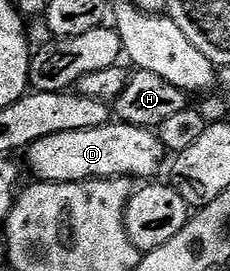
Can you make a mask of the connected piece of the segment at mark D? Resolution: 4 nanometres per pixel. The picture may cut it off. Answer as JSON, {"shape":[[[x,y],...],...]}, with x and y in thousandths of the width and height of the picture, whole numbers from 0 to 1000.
{"shape":[[[517,446],[465,454],[426,476],[322,476],[304,491],[183,506],[122,539],[117,572],[152,657],[196,675],[370,675],[378,661],[543,653],[643,668],[691,649],[678,642],[722,583],[713,539],[674,480]]]}

